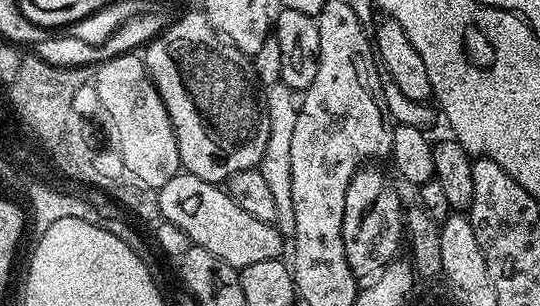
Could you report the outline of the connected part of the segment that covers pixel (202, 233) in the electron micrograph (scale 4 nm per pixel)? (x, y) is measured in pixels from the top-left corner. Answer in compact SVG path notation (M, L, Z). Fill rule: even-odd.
M180 170L165 182L165 186L158 188L158 193L160 217L179 227L194 247L217 254L217 258L221 258L221 262L229 262L229 266L241 270L257 262L278 260L284 255L285 238L278 227L261 222L261 218L253 218L253 214L241 210L241 206L237 206L231 195L218 184L210 184L191 172Z

